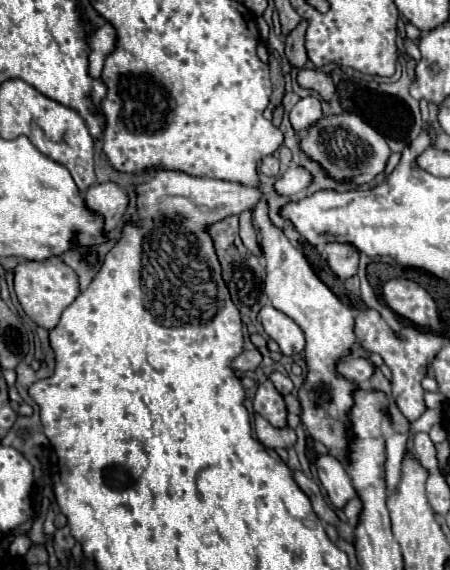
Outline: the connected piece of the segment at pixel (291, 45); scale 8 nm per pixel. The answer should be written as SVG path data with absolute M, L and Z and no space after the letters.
M301 20L299 26L285 38L285 56L295 68L303 68L307 62L307 52L305 52L305 30L307 22Z

